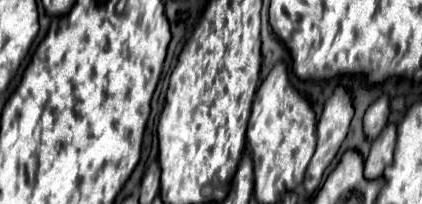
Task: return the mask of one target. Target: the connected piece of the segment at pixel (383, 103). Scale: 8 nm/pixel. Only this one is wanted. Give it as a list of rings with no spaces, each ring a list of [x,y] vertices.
[[[379,96],[365,112],[363,118],[363,126],[365,126],[365,136],[369,140],[375,140],[379,136],[379,132],[383,130],[383,126],[387,124],[387,116],[389,116],[389,96]]]

